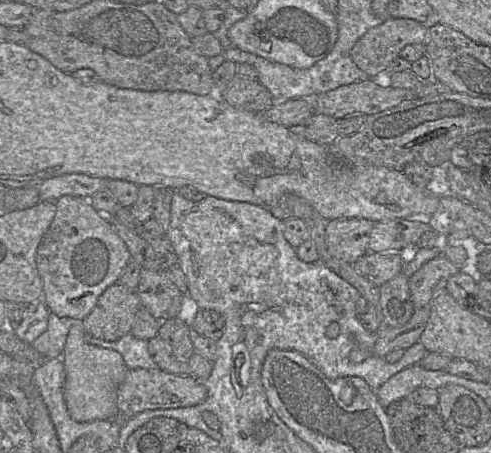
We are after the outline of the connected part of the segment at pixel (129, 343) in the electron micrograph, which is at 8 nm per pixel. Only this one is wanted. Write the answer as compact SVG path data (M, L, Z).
M85 333L88 344L111 349L120 353L128 369L159 369L148 352L148 341L128 333L116 341L105 341Z

